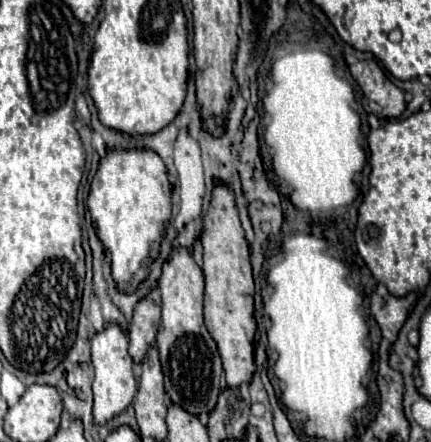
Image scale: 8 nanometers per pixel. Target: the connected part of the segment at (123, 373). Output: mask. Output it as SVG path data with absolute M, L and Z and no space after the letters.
M108 325L92 337L92 365L96 371L92 391L94 391L94 421L96 425L106 425L110 419L120 415L138 391L134 377L134 363L128 355L128 337L116 327Z

